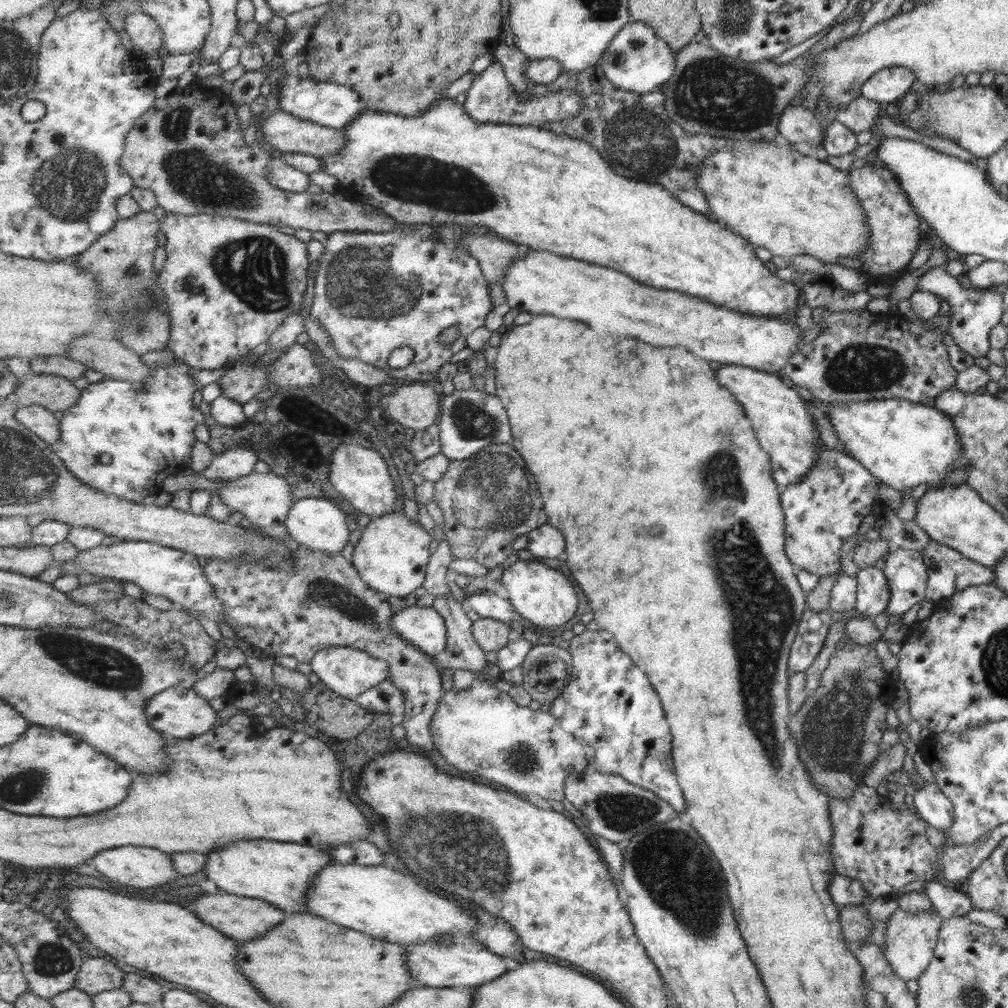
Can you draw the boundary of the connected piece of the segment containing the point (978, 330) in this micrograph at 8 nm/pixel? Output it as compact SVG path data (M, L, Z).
M935 266L928 269L921 275L917 282L915 291L926 291L935 296L946 300L950 305L949 317L950 322L947 325L946 332L951 335L953 342L958 347L969 354L969 356L985 356L990 349L988 343L989 331L999 323L1002 310L1002 293L997 294L993 289L961 289L957 279L947 274L943 266Z

